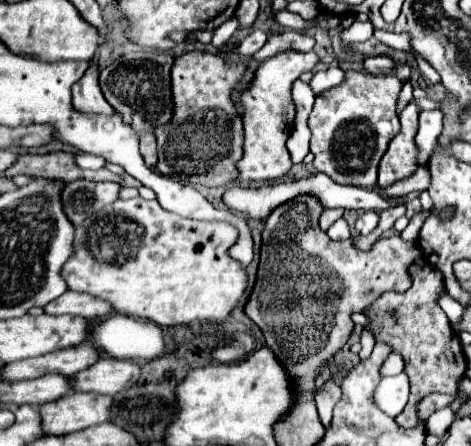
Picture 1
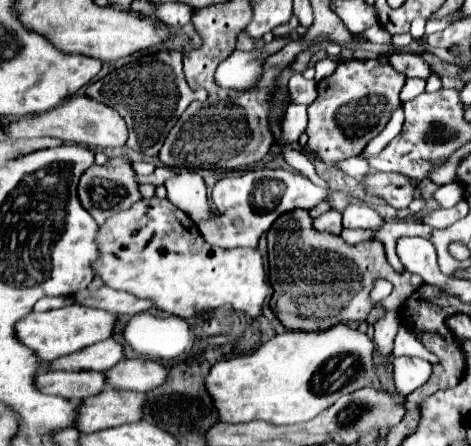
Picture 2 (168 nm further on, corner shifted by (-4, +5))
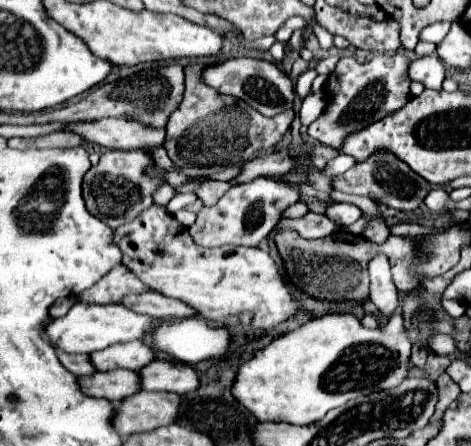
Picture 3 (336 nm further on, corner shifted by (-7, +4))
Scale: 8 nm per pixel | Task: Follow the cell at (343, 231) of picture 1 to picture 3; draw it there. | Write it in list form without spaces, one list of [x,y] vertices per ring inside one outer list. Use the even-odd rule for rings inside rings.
[[[306,213],[300,219],[282,219],[273,231],[276,232],[278,229],[294,229],[304,239],[318,239],[318,237],[326,237],[328,233],[334,233],[338,227],[332,225],[332,221],[328,221],[324,215]]]

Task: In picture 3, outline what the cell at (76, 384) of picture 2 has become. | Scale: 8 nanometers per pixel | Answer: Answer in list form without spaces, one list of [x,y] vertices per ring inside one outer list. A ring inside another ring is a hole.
[[[116,369],[116,371],[96,371],[92,377],[78,377],[78,383],[84,393],[108,399],[112,405],[122,403],[130,395],[138,393],[140,387],[140,375],[138,371],[128,369]]]

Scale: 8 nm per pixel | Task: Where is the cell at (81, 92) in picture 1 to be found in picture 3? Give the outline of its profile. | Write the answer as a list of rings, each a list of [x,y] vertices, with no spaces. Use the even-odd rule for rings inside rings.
[[[108,117],[98,121],[86,121],[68,125],[66,129],[82,135],[88,143],[102,145],[106,149],[144,149],[164,145],[166,131],[144,125],[130,117]]]

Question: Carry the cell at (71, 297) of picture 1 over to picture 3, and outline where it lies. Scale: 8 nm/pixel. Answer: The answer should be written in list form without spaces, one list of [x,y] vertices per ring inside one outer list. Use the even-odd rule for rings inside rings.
[[[146,291],[146,293],[132,293],[124,297],[122,305],[128,305],[128,309],[136,313],[144,313],[156,319],[184,319],[184,317],[194,317],[198,315],[188,303],[160,295],[156,291]]]

